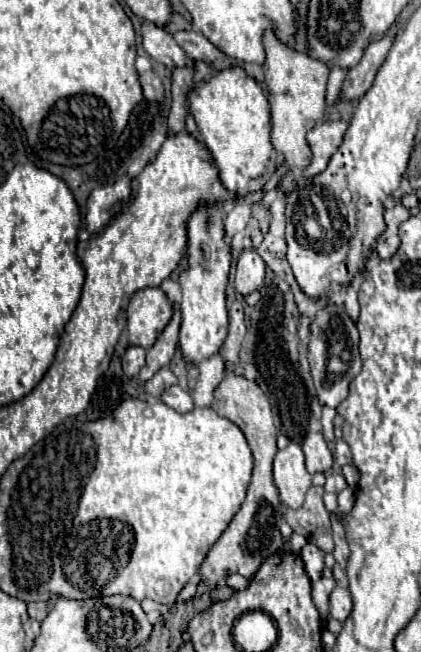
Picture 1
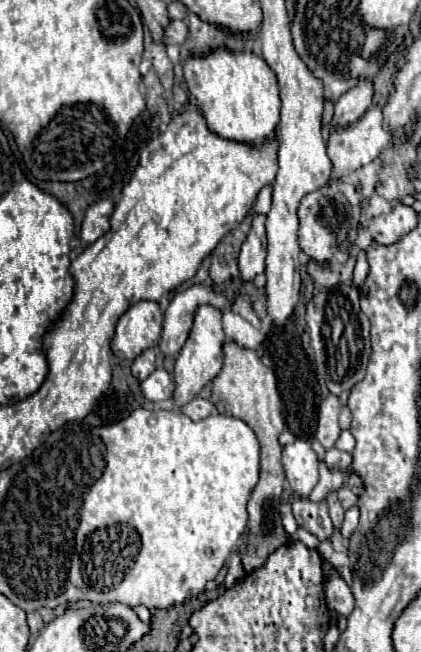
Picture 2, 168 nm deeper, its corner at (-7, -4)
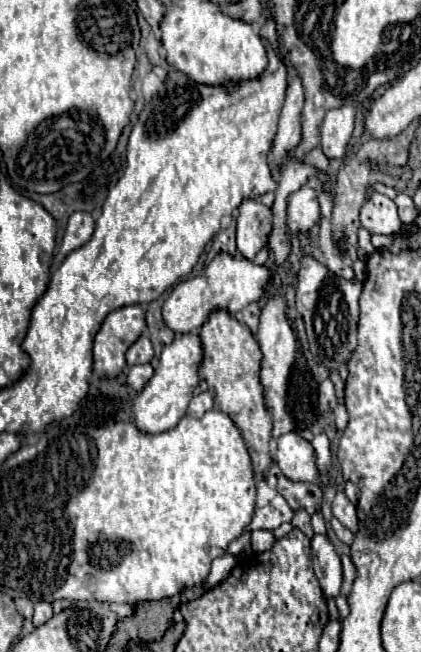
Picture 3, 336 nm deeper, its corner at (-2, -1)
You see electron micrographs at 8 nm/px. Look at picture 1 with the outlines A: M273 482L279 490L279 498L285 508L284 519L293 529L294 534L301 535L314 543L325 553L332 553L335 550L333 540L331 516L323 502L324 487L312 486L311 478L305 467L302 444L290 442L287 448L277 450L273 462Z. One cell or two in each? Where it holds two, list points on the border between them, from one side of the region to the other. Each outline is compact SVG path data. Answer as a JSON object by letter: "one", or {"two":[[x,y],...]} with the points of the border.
{"A":{"two":[[311,485],[305,493],[302,504],[298,508],[287,507],[285,509]]}}

